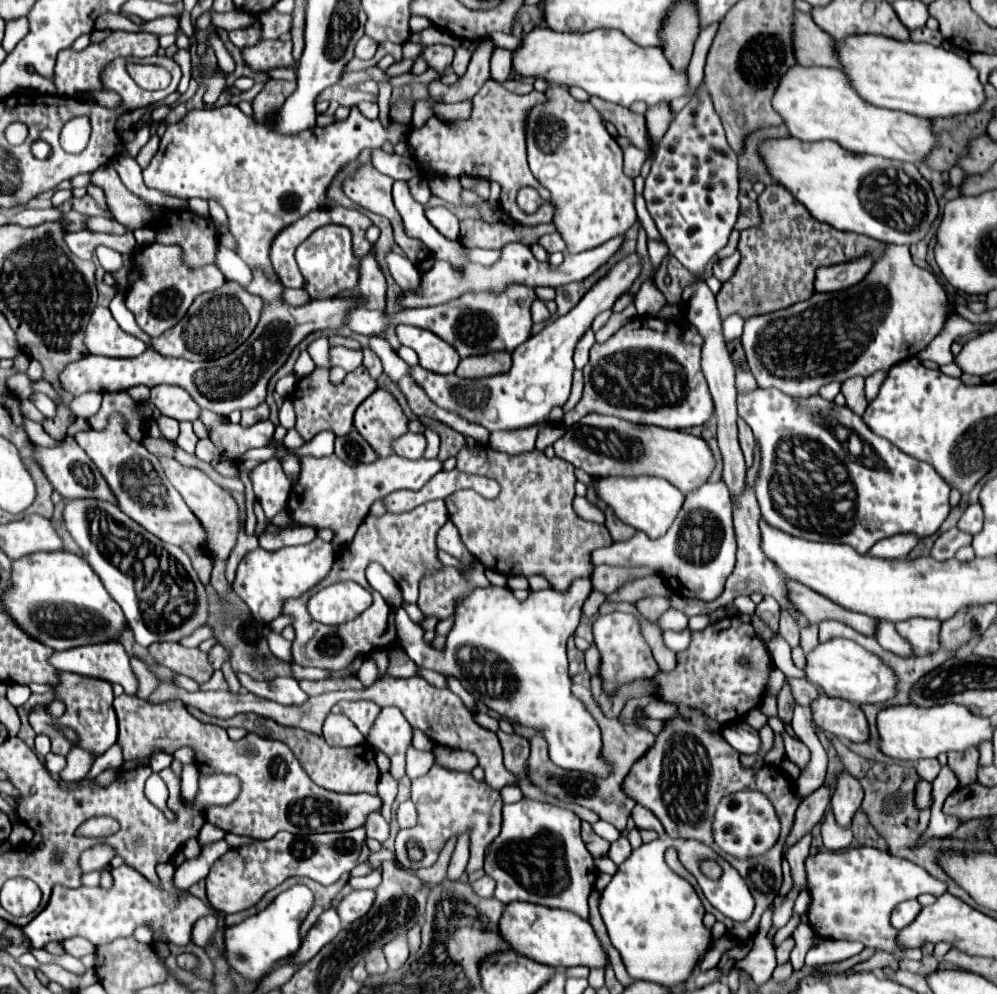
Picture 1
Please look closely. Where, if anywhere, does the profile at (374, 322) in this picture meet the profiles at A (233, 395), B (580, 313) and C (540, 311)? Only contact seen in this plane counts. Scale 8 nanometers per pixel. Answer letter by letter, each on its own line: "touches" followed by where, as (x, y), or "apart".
A: touches (348, 315)
B: touches (520, 344)
C: touches (530, 311)

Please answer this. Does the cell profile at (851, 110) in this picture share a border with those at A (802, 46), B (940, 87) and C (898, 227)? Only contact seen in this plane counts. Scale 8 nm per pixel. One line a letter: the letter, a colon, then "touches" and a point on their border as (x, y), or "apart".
A: touches (817, 65)
B: touches (877, 105)
C: touches (851, 151)

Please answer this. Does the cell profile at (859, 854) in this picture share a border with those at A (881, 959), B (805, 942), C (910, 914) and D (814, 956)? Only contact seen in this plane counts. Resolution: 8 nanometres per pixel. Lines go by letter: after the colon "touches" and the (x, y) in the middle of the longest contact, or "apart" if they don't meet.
A: touches (888, 953)
B: touches (812, 930)
C: touches (892, 912)
D: touches (843, 939)

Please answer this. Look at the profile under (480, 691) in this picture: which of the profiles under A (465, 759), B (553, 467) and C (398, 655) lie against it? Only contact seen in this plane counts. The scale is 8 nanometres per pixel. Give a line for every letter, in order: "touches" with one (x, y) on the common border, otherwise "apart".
A: apart
B: touches (570, 584)
C: touches (415, 663)

